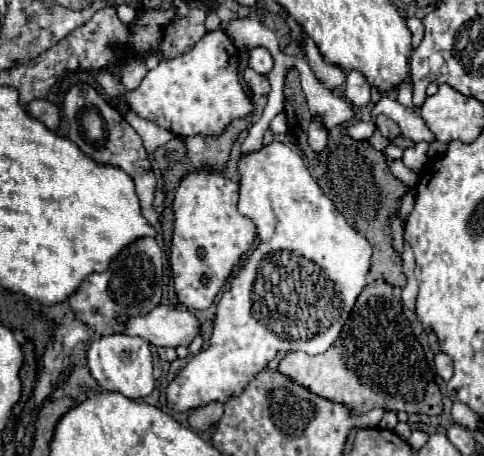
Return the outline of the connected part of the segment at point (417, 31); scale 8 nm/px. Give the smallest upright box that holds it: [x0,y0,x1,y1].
[406,17,424,47]

